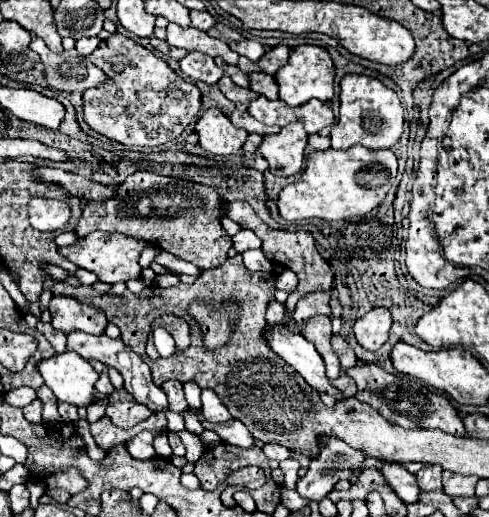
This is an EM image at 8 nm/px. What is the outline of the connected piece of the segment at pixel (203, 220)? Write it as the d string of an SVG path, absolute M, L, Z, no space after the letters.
M139 170L119 186L113 200L85 202L75 234L83 238L93 230L119 232L159 246L181 260L193 262L199 270L211 270L227 260L227 250L231 248L231 238L217 218L221 206L223 200L219 192L209 186Z

